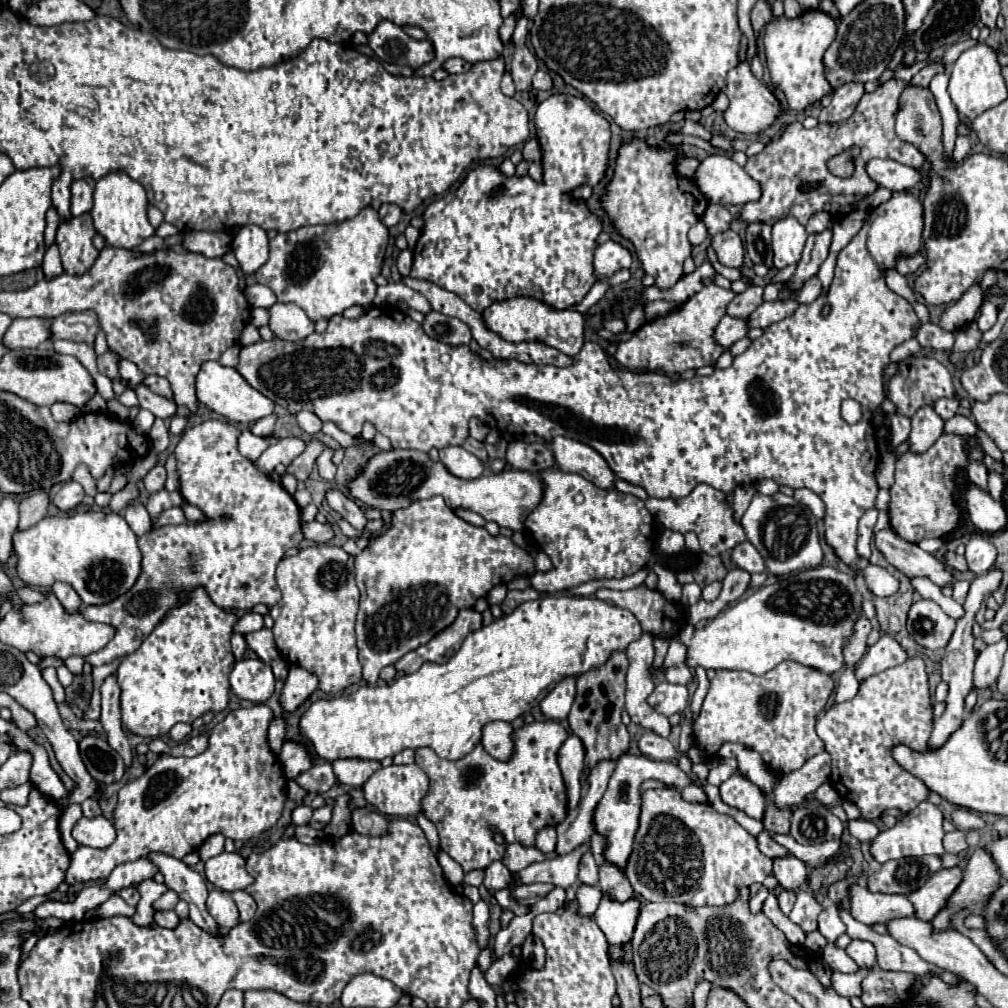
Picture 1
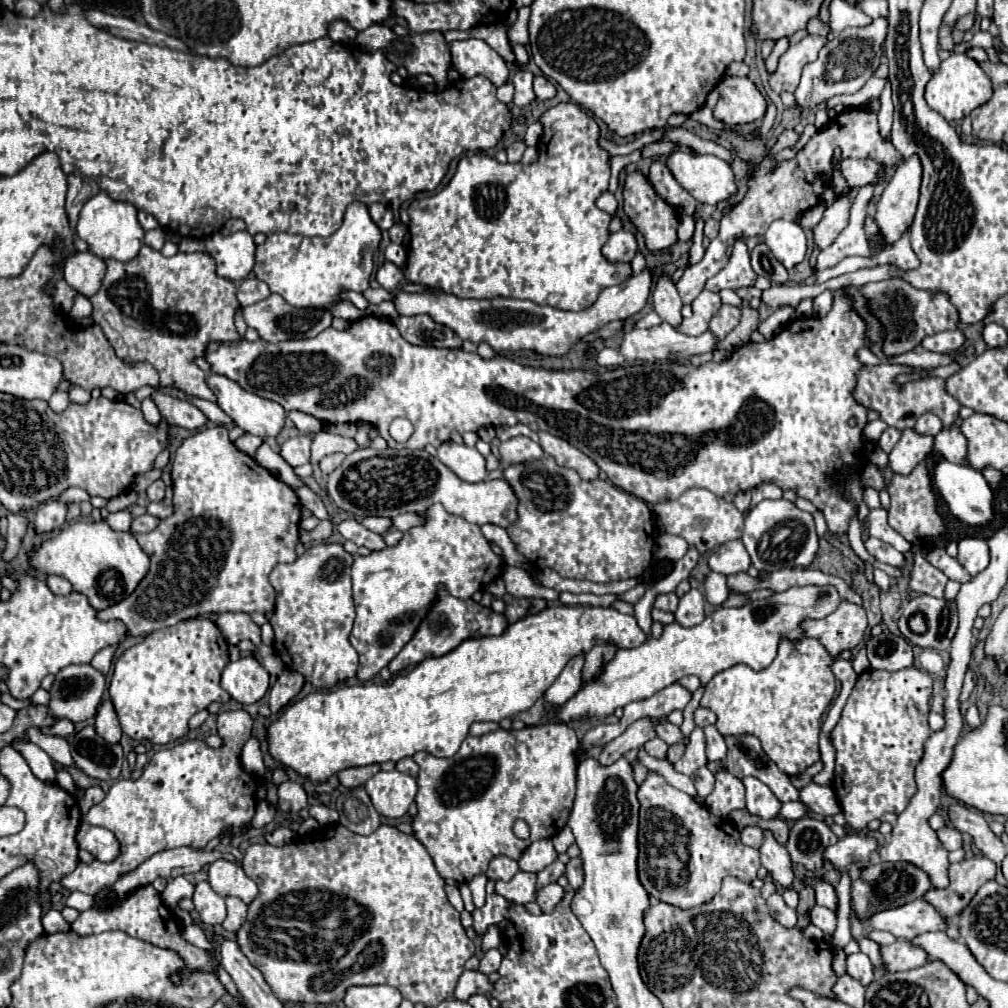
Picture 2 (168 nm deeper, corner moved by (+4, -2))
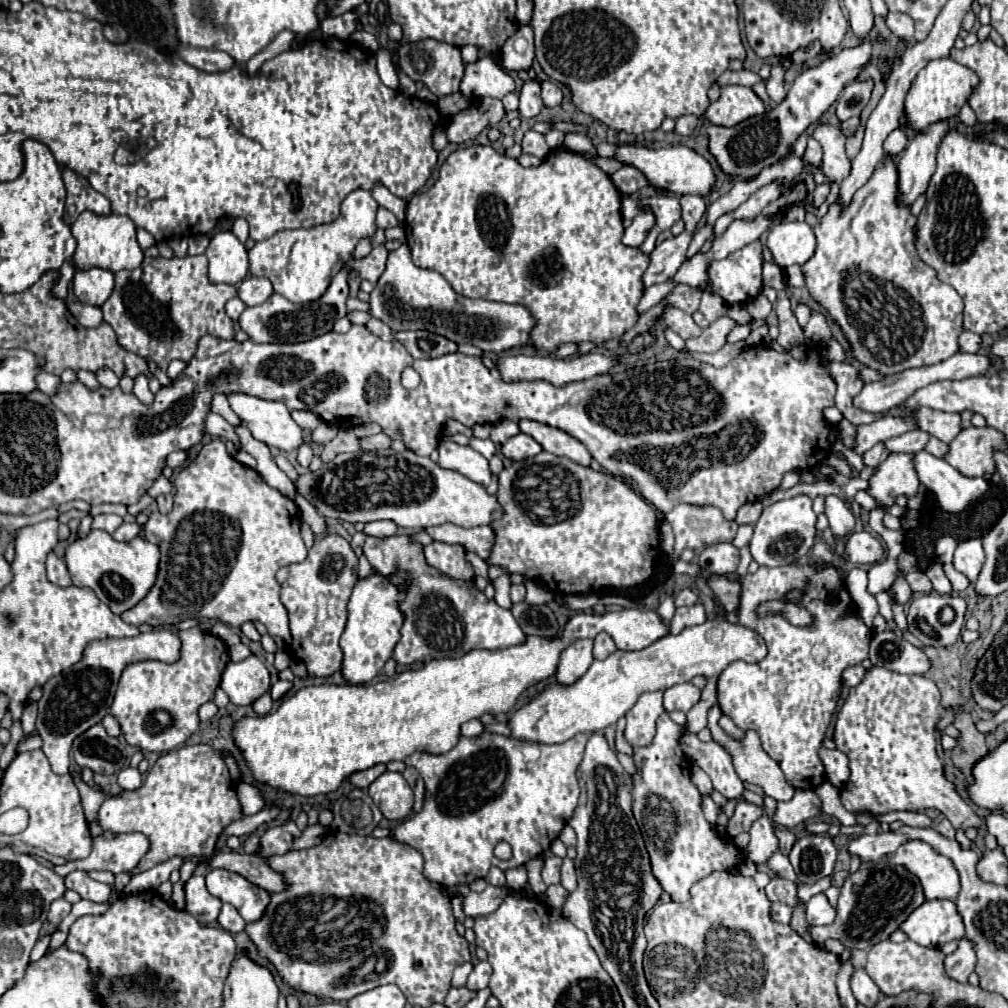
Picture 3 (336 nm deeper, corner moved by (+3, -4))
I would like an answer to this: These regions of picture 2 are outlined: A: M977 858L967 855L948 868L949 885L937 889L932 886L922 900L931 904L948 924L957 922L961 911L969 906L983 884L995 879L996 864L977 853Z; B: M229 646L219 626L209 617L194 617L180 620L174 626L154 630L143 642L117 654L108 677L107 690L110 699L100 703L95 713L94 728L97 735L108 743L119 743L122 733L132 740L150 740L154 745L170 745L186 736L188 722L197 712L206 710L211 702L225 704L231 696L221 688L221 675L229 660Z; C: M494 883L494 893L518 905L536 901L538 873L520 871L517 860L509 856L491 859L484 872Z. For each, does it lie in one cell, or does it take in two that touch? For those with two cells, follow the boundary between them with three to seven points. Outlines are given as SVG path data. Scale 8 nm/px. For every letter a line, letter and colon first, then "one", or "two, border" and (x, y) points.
A: one
B: two, border (110, 699), (117, 716), (122, 732)
C: two, border (519, 871), (506, 881), (498, 879), (495, 882)

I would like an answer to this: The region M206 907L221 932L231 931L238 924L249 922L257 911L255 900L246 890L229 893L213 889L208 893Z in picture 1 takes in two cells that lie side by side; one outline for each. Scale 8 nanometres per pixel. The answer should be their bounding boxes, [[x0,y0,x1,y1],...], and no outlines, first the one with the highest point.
[[207,889,240,932],[230,890,257,923]]

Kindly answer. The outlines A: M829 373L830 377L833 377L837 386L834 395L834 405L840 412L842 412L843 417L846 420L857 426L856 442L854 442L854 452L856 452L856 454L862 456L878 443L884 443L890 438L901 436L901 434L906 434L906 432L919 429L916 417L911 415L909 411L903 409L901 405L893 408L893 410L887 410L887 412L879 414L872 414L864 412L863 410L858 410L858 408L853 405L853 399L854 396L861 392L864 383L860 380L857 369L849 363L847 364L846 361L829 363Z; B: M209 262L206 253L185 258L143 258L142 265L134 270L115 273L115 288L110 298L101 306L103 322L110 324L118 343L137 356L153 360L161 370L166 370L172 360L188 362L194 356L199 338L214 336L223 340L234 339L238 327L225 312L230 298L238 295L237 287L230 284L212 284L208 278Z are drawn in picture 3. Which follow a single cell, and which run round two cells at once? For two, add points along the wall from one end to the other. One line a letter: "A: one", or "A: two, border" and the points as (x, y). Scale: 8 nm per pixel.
A: two, border (909, 413), (902, 416), (882, 415), (857, 426)
B: one

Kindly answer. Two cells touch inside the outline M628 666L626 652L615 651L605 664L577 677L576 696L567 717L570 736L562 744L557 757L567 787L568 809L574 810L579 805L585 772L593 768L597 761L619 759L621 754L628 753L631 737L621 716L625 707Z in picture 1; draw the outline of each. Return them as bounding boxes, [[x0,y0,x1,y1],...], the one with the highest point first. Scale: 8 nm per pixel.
[[567,651,631,772],[557,733,585,810]]

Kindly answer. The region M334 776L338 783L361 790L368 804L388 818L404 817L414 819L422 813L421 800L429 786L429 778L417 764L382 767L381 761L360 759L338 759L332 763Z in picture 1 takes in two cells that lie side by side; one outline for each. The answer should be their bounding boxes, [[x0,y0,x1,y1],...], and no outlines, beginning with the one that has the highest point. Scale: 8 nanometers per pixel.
[[332,759,382,790],[361,764,429,819]]

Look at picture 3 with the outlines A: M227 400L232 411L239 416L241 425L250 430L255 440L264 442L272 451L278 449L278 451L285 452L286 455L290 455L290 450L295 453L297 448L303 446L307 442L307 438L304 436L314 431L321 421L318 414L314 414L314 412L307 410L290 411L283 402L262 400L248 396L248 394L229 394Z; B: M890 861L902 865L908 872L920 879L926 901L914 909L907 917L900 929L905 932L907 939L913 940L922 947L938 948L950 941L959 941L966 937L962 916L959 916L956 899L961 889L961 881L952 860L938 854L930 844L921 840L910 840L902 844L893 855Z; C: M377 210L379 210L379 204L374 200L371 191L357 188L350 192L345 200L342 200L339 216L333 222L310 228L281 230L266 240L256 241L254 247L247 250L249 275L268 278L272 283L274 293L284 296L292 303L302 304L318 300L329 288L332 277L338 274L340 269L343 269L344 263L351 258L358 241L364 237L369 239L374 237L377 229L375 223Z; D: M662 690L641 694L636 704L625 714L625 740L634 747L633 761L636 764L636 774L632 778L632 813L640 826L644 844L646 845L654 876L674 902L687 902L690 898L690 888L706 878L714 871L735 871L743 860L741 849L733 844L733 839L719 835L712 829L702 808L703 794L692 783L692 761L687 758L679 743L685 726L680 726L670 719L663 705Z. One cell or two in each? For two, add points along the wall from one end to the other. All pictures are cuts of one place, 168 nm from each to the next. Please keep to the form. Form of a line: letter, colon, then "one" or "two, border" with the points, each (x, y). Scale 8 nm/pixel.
A: two, border (291, 411), (292, 419), (306, 433)
B: two, border (926, 901), (938, 898), (947, 898), (954, 901)
C: one
D: two, border (665, 711), (656, 720), (655, 732), (651, 741), (646, 745), (634, 747)

